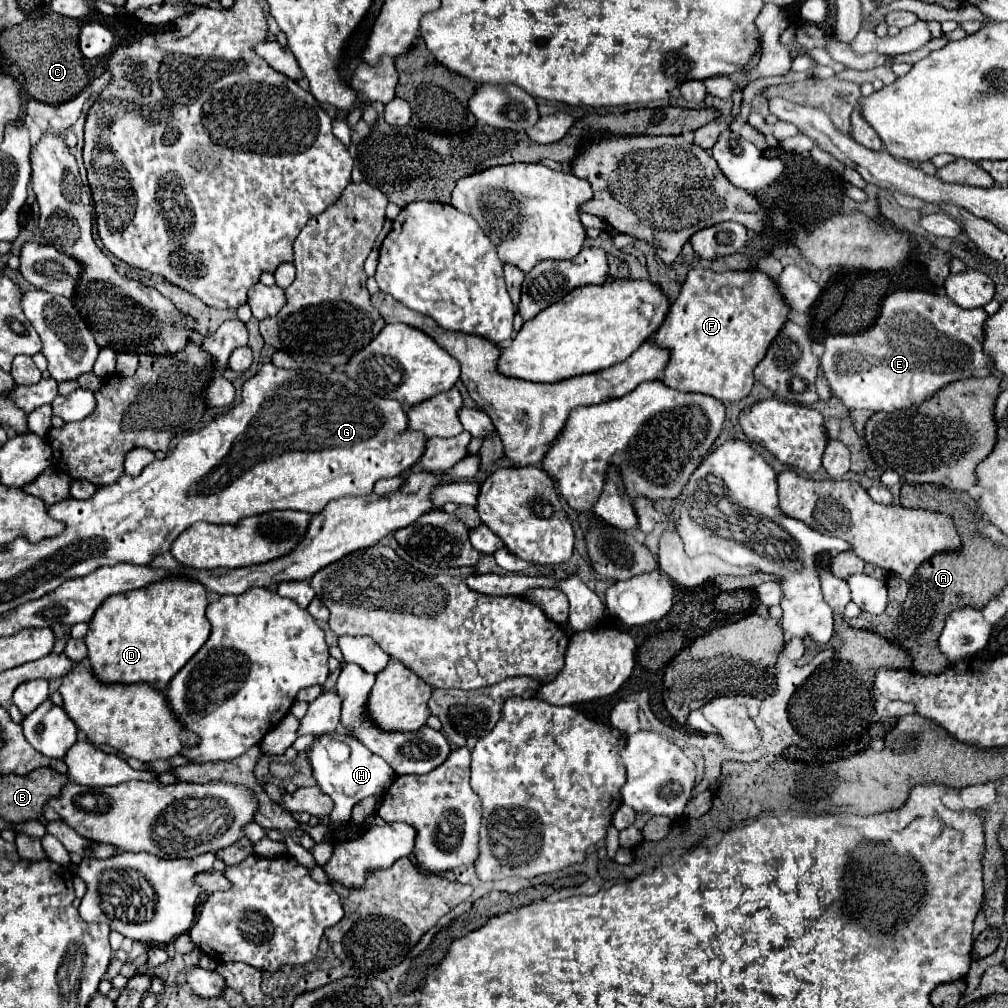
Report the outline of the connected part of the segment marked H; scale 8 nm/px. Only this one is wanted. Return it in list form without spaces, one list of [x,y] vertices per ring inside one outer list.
[[[332,732],[332,734],[322,734],[316,744],[308,750],[308,760],[314,768],[314,776],[318,786],[334,800],[334,810],[330,812],[330,830],[334,832],[340,826],[346,826],[350,820],[352,806],[368,796],[382,796],[388,786],[392,786],[396,774],[394,770],[376,756],[374,752],[368,752],[360,740],[348,736],[346,732]]]

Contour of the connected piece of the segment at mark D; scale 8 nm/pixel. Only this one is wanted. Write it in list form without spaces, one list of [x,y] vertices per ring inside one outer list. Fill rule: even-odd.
[[[172,574],[144,588],[106,598],[86,634],[88,662],[98,680],[122,684],[148,682],[164,690],[210,636],[206,594],[208,590],[198,580]]]

